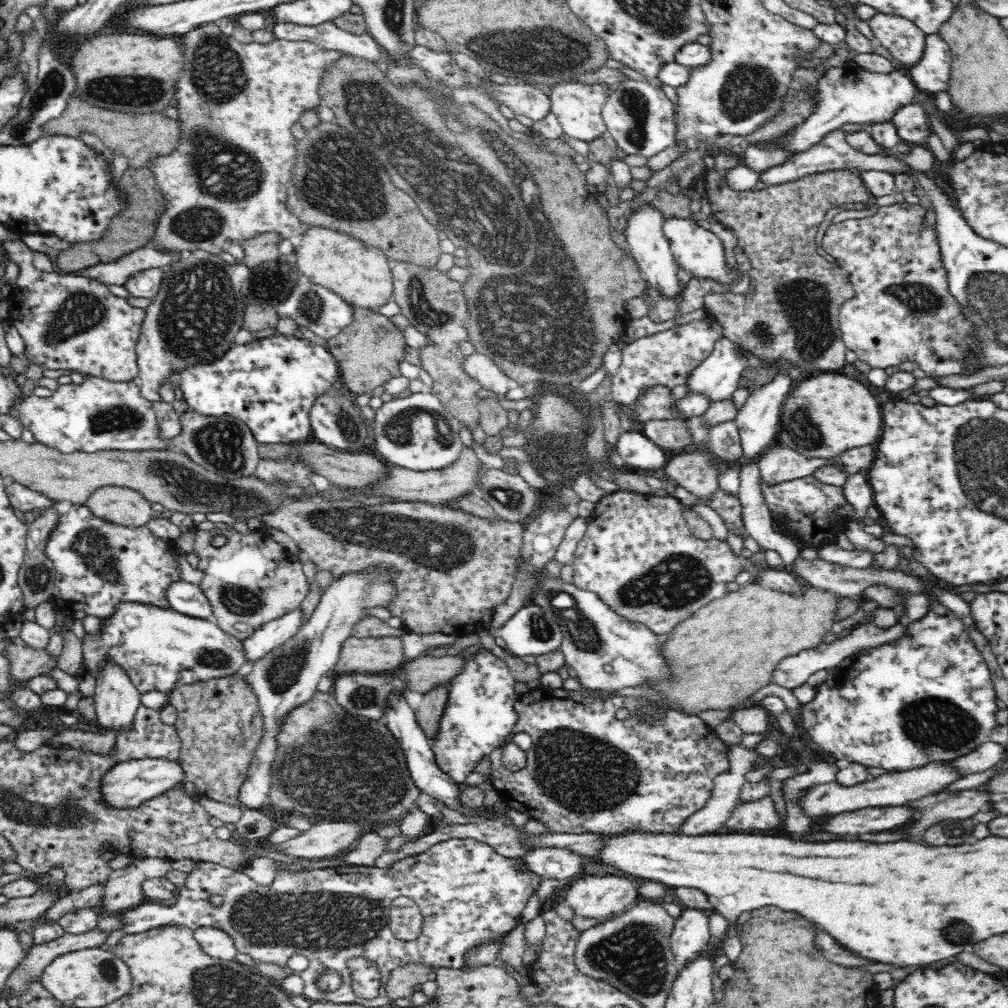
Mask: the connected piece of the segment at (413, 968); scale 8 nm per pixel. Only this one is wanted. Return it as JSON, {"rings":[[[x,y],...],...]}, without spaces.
{"rings":[[[408,963],[396,967],[387,981],[386,990],[391,1001],[400,998],[412,998],[423,982],[428,981],[428,975],[433,966],[426,963]]]}

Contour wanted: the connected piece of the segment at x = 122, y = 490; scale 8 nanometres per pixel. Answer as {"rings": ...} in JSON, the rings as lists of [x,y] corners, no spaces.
{"rings":[[[126,487],[99,488],[85,506],[103,520],[133,527],[148,525],[155,514],[151,502],[140,491]]]}

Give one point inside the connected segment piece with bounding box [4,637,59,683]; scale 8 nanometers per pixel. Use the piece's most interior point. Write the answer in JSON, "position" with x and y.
{"position":[27,661]}

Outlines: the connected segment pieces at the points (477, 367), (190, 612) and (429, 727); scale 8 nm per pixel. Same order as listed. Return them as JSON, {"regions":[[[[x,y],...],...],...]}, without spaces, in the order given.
{"regions":[[[[478,352],[464,356],[461,362],[462,370],[472,379],[478,382],[480,388],[485,388],[498,394],[498,396],[508,396],[508,390],[513,386],[511,378],[498,368],[484,354]]],[[[178,582],[168,591],[170,608],[194,618],[213,620],[212,605],[200,586]]],[[[447,687],[434,688],[430,692],[422,693],[420,703],[413,710],[418,726],[424,731],[429,741],[438,738],[440,720],[444,714],[448,697]]]]}

